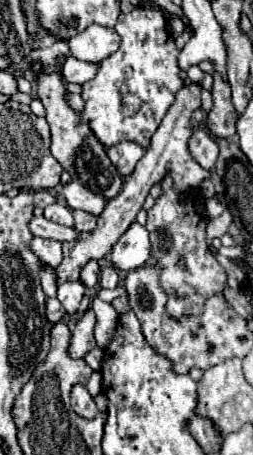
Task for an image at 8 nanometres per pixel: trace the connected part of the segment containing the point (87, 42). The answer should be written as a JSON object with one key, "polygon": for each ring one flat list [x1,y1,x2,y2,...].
{"polygon":[[90,25,78,37,70,39,72,57,88,63,100,63,118,49,118,35,114,29,102,29,100,25]]}

